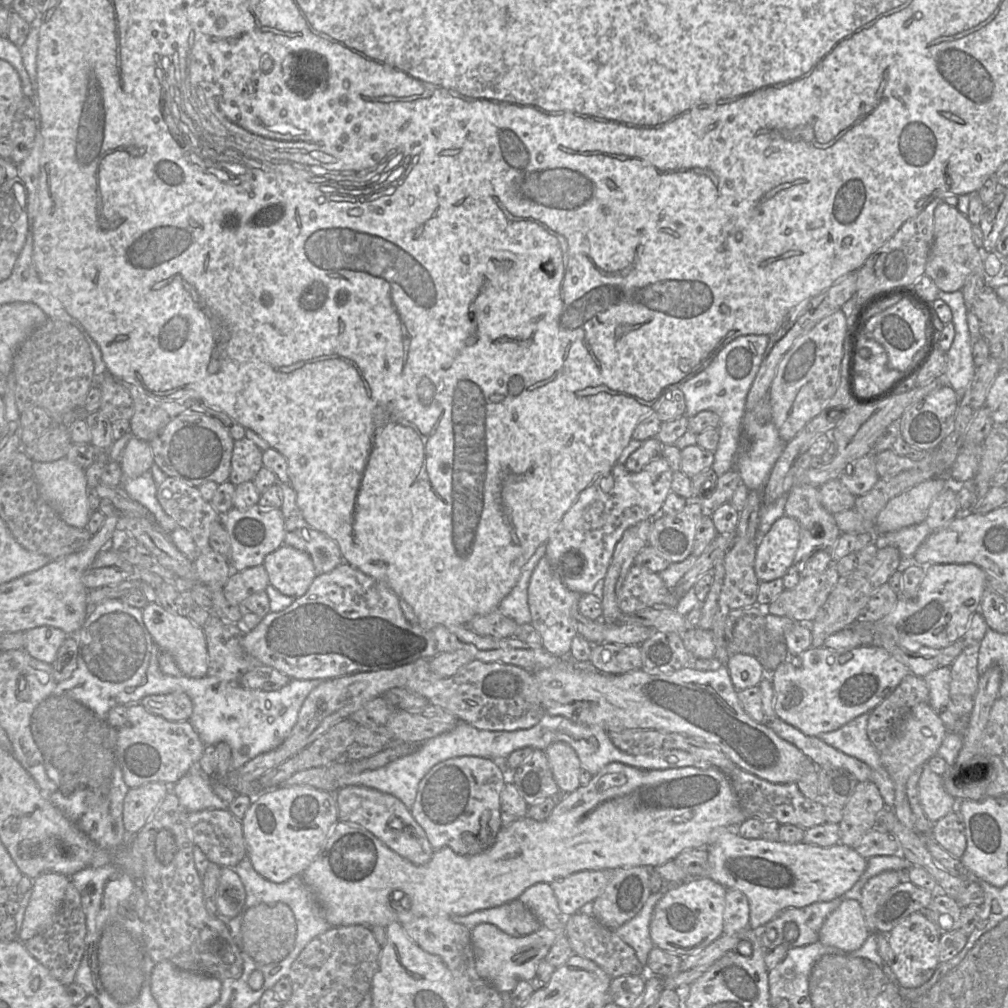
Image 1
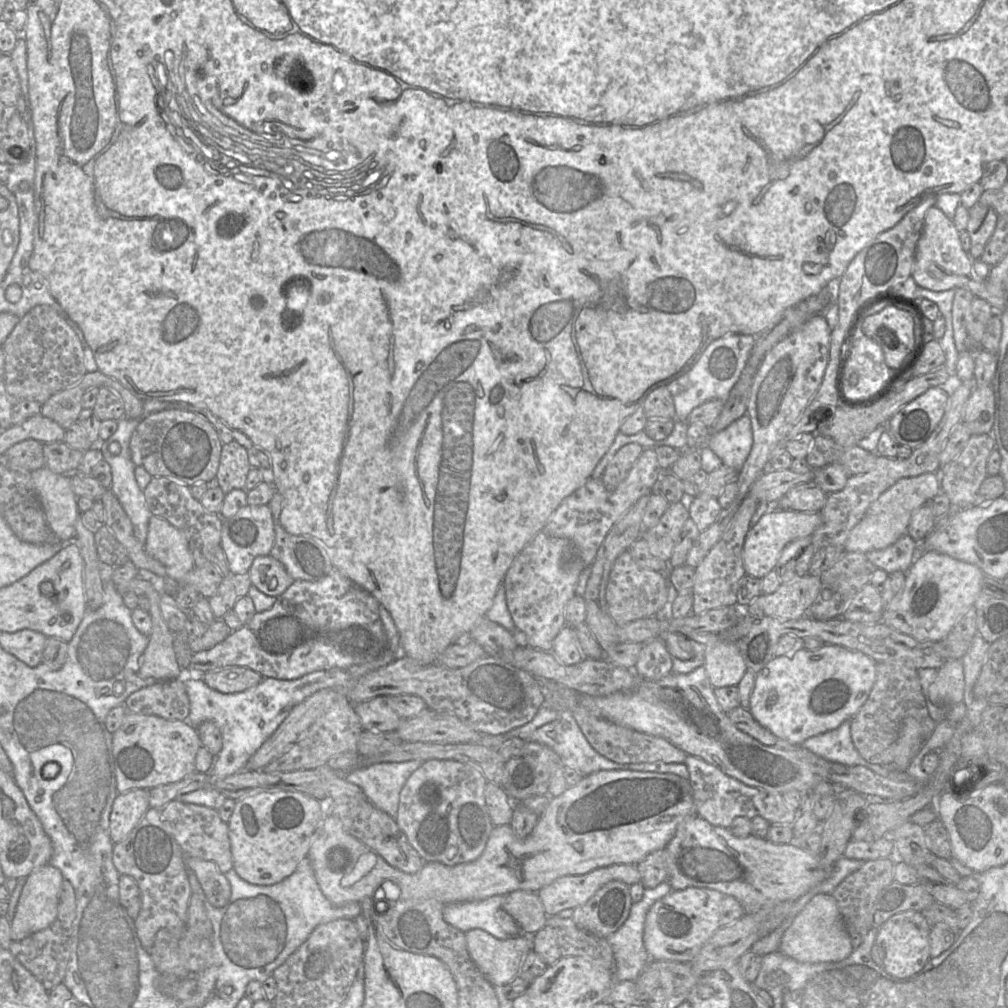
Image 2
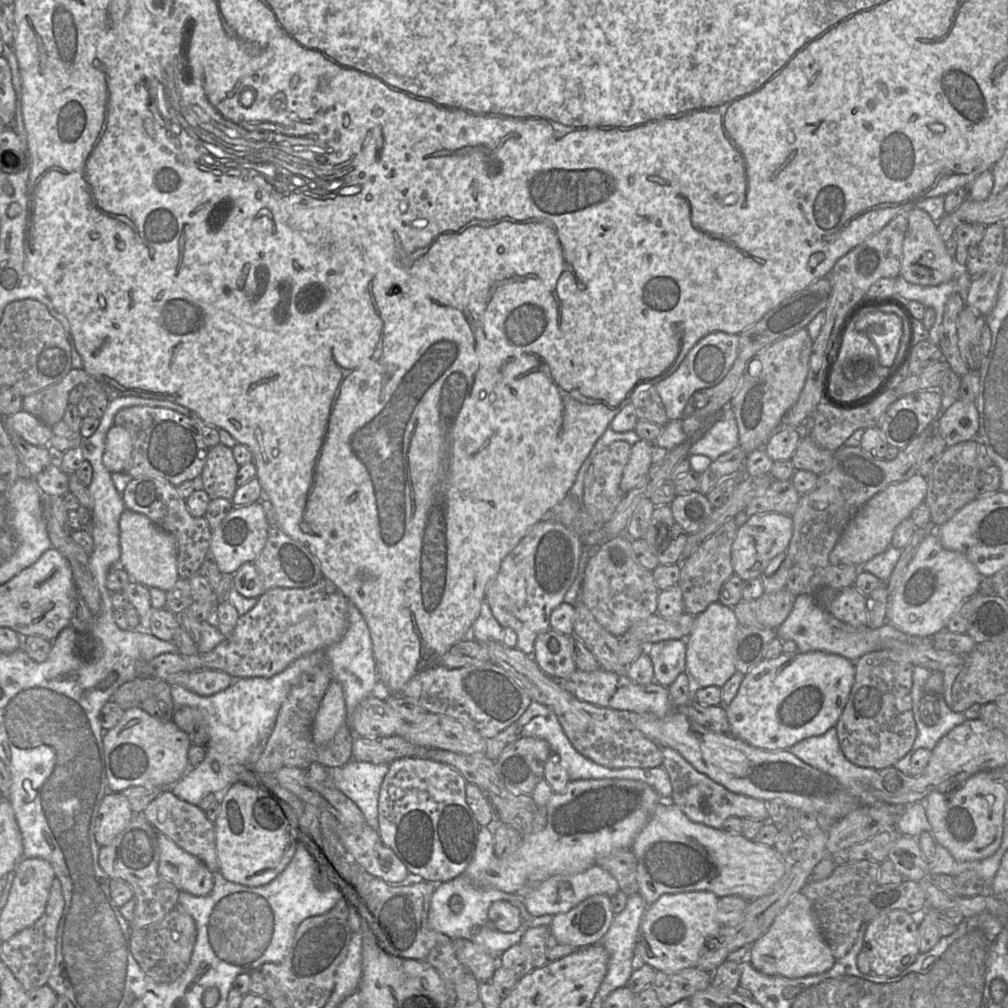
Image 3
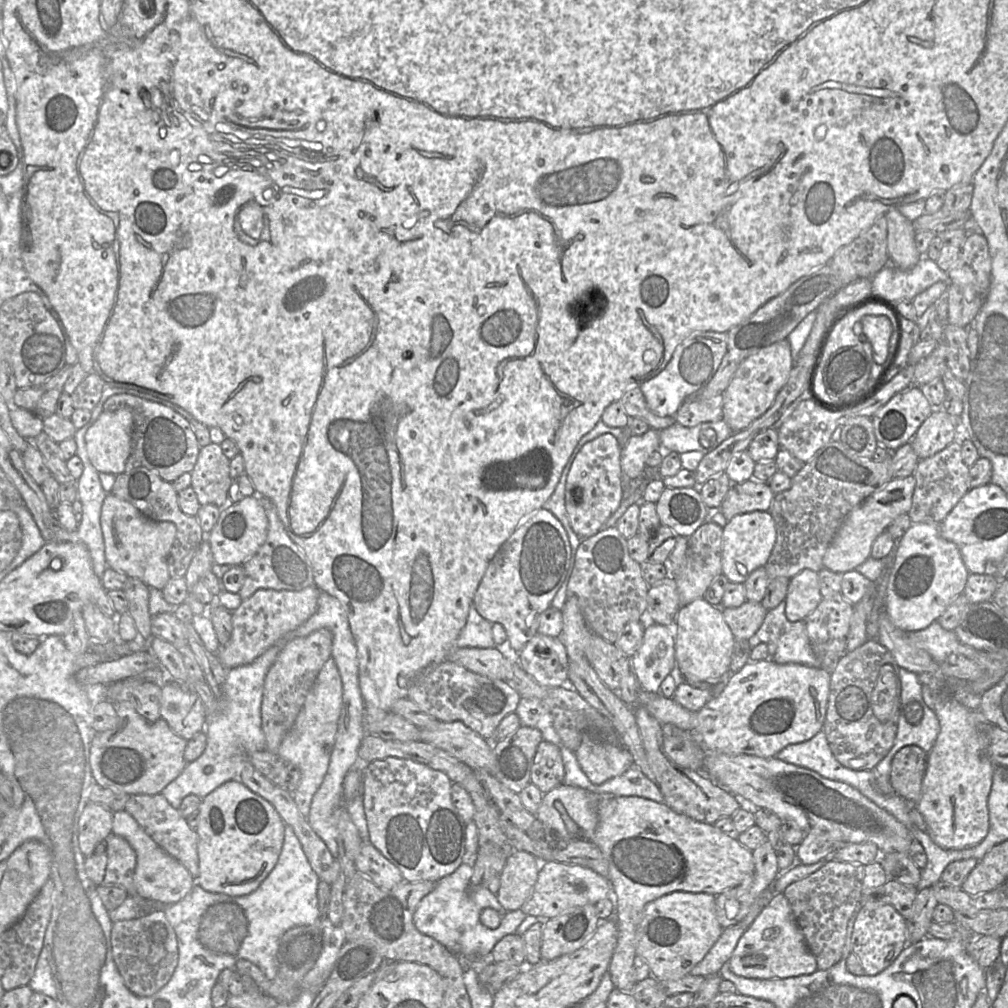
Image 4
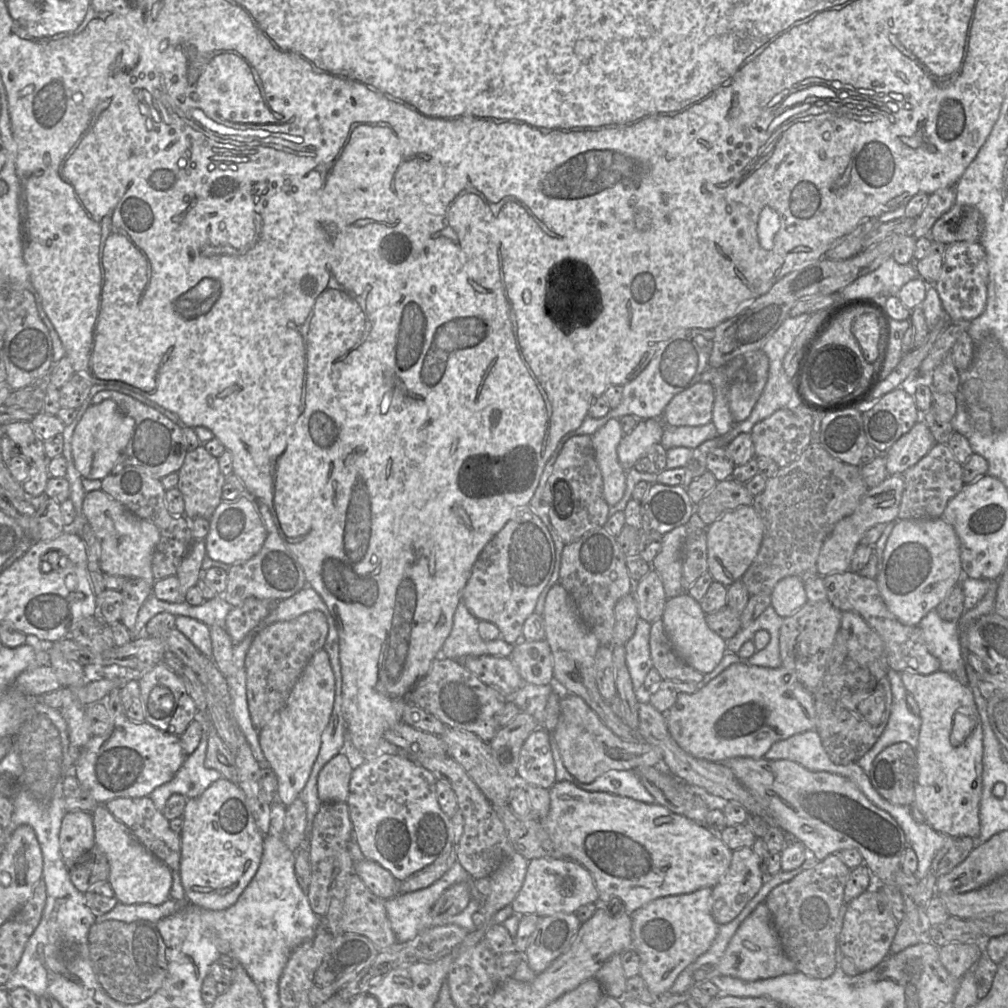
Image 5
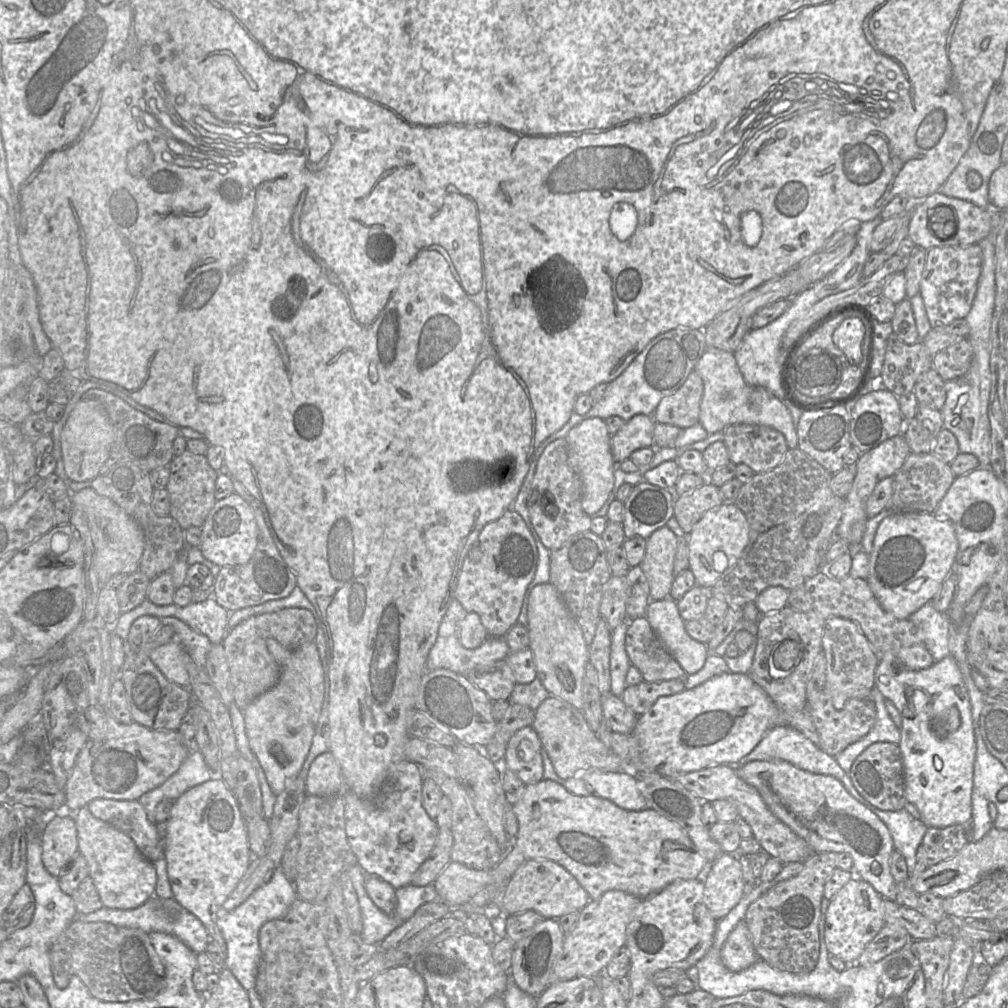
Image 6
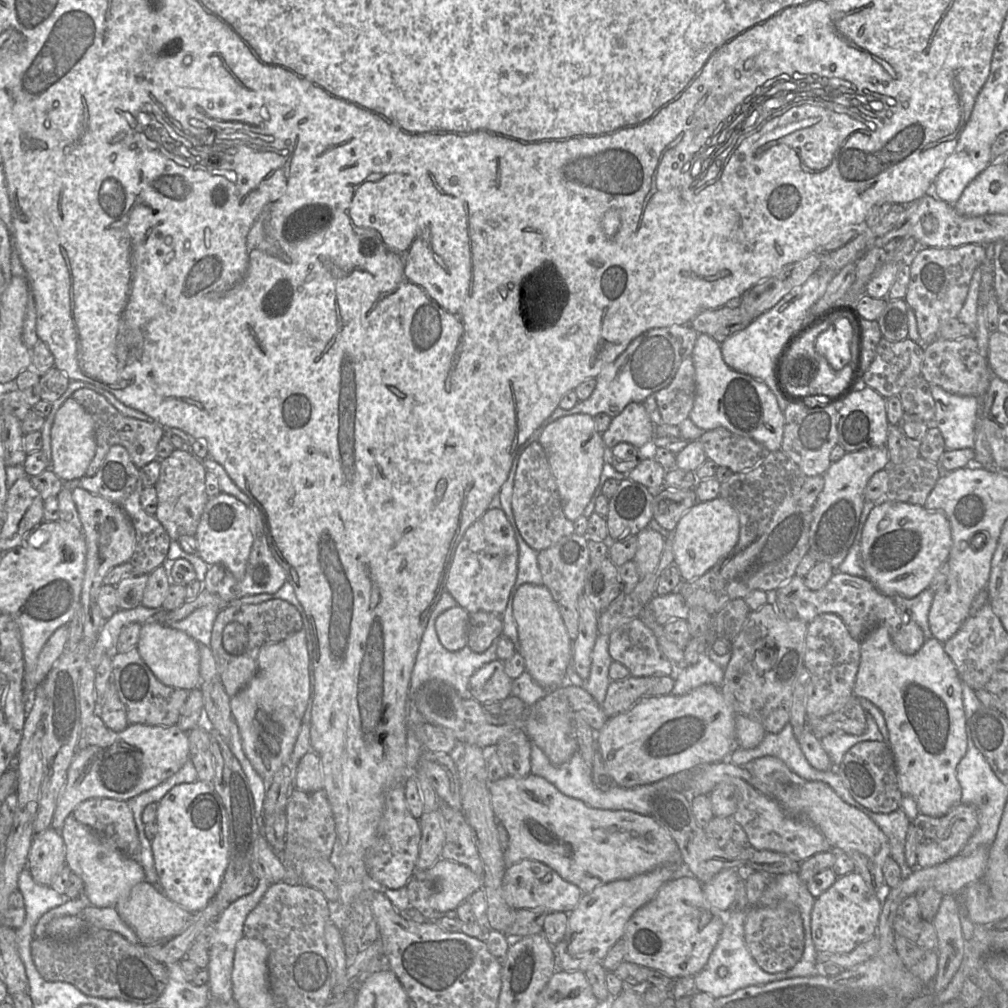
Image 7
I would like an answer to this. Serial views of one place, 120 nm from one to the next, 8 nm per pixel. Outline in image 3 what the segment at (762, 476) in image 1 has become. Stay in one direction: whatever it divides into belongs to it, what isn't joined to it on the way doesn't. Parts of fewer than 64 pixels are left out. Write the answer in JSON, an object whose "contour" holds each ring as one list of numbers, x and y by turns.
{"contour":[[735,419,718,420,703,437,692,444,690,454,706,456,714,461,738,446,739,436]]}

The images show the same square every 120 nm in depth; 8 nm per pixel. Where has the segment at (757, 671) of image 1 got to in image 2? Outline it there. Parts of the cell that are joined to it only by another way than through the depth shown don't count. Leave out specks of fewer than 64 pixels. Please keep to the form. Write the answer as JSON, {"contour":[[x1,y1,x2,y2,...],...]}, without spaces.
{"contour":[[720,642,709,648,702,666,714,688,737,686,747,671,738,647,732,642]]}

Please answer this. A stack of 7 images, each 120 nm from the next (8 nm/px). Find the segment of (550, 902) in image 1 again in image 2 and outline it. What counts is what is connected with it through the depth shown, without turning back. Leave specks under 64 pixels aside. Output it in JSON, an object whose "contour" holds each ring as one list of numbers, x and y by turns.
{"contour":[[517,890,506,895,502,903,506,911,518,924,522,934,534,935,547,922,548,915,537,892]]}

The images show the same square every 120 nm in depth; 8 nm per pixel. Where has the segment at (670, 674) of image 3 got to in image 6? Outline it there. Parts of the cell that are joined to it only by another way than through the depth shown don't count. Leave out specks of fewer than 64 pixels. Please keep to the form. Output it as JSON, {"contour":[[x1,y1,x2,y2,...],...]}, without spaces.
{"contour":[[621,623,611,630,610,688,609,693,620,697,626,687,626,674,632,665,625,649,625,634,629,624]]}

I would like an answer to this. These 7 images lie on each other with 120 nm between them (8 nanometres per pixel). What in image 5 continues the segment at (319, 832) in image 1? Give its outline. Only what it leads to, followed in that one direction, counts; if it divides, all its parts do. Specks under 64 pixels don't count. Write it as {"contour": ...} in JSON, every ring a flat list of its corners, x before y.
{"contour":[[219,779,199,797,187,800,181,819,183,826,179,833,181,840,179,875,185,899,193,905,212,911,231,907,255,876,264,849,265,837,256,826,244,793,229,780]]}

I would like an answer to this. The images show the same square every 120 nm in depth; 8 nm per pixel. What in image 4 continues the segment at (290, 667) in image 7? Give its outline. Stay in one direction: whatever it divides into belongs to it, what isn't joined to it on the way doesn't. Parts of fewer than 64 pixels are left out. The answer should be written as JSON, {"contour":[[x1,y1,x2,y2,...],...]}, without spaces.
{"contour":[[331,657,319,671,295,723,277,750,277,755,284,763,292,764,300,772,300,781,291,795,298,810,305,817,309,814,312,798,328,770,343,705,342,696,341,677]]}

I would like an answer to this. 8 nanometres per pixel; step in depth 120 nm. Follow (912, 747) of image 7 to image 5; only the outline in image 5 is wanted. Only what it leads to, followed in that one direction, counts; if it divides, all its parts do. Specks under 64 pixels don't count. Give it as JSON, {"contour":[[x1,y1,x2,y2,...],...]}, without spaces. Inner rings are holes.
{"contour":[[941,669,928,674,900,673,907,691,907,703,912,713,921,718,918,744,915,747,917,778,913,805,924,815,926,823,935,831,950,837,970,837,976,839,980,833,979,807,983,790,983,729,974,695,968,685,962,685,951,674],[956,712,966,714,971,719,972,731,960,744,953,745,951,732]]}

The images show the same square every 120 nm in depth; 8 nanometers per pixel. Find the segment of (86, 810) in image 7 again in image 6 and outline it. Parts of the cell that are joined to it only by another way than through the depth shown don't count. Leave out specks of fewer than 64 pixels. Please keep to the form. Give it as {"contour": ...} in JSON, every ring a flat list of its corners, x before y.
{"contour":[[95,799,87,806,91,814,129,836,140,854,151,862,164,858,164,838,147,818,139,801]]}

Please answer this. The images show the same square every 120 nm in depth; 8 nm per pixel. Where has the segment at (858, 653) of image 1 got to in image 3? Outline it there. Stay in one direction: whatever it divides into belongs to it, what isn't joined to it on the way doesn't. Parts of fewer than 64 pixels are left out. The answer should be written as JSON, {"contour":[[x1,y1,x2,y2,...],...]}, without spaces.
{"contour":[[821,651,781,653,771,659,763,659,744,675,736,696,725,707,729,734,769,751,789,749,803,739,822,735,839,720,854,678,854,661,836,654]]}

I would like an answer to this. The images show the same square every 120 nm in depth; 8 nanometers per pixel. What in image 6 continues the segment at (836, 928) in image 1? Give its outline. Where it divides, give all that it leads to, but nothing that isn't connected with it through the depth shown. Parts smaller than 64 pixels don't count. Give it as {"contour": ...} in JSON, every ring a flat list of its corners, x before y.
{"contour":[[745,920,740,921,728,936,721,958,725,967,740,972,761,960,753,946]]}

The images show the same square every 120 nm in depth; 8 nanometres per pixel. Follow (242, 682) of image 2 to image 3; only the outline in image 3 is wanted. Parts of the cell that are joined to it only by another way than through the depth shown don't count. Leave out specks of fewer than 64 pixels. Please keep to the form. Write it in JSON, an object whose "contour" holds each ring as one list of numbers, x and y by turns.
{"contour":[[201,669,193,672,171,674,165,681,171,685,182,685,199,695,209,696,227,689,234,680,235,678,226,672]]}

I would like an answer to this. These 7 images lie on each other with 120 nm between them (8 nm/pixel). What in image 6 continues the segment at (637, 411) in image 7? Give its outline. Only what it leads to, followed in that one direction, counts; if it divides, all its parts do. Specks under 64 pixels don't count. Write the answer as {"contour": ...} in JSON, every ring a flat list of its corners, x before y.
{"contour":[[637,414,611,436,611,453,614,461,620,462,630,458,633,451,653,446,655,420,652,416]]}

